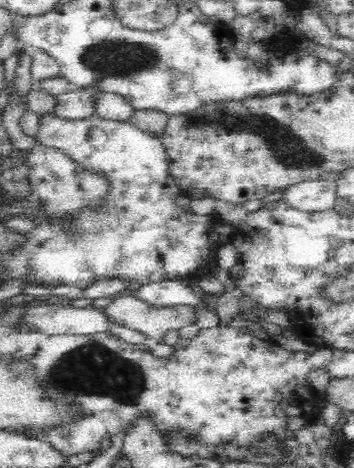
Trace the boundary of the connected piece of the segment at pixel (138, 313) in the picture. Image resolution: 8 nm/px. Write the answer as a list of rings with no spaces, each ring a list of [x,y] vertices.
[[[132,293],[111,302],[104,312],[112,324],[138,330],[147,339],[162,343],[168,330],[180,330],[195,324],[194,310],[196,307],[183,305],[152,307]]]

